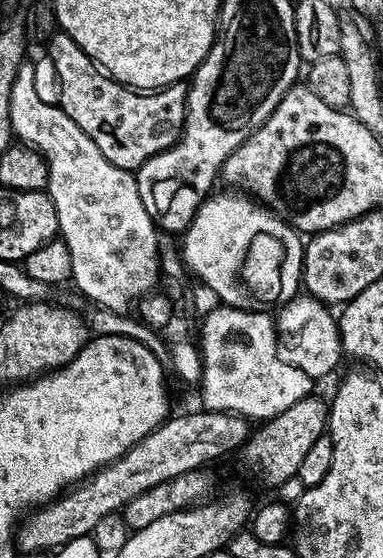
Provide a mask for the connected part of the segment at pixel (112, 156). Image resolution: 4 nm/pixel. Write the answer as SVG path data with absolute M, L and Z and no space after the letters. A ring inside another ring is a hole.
M57 31L47 42L49 61L53 64L53 73L57 76L57 85L61 88L59 106L91 137L99 151L117 168L136 171L147 159L170 149L181 138L181 129L185 126L185 104L189 86L185 83L166 85L156 91L138 91L128 85L120 85L114 77L104 72L101 66L86 55L83 50L64 31Z

